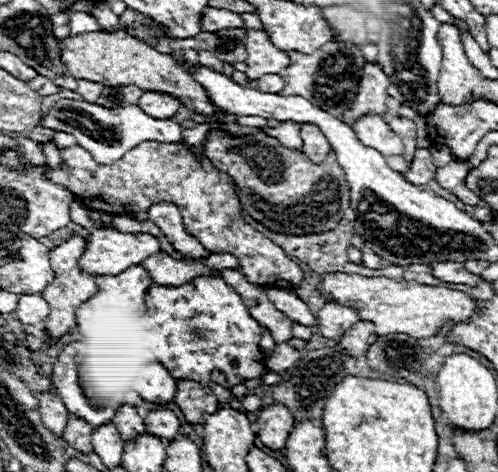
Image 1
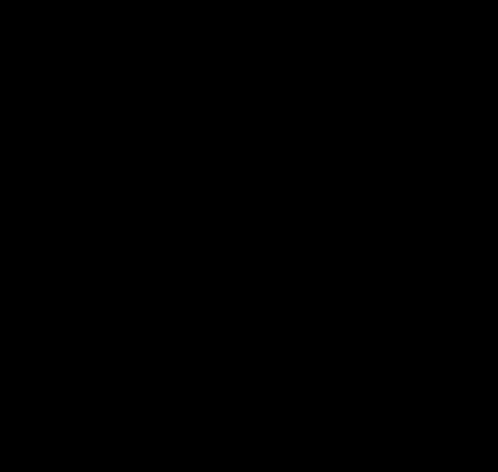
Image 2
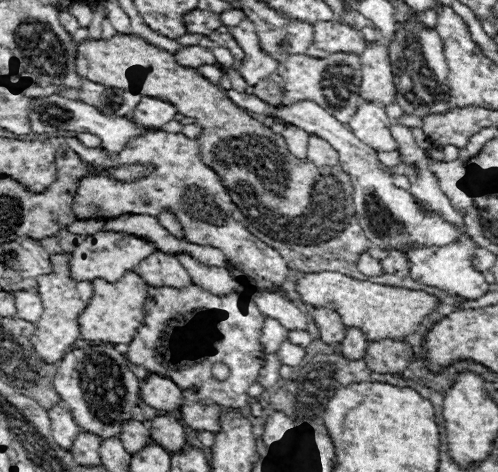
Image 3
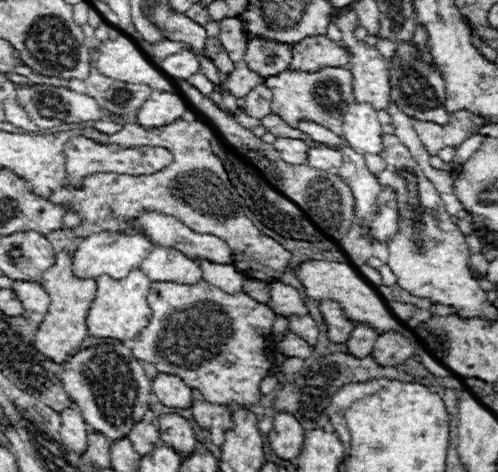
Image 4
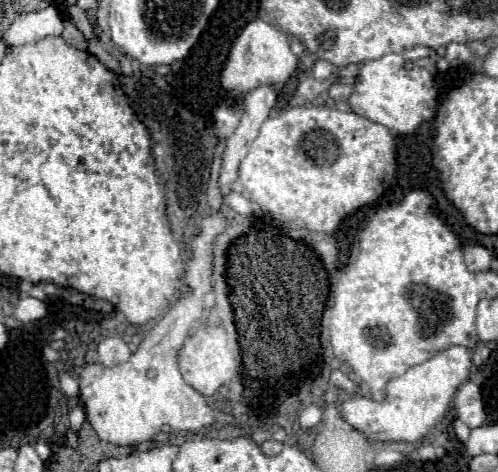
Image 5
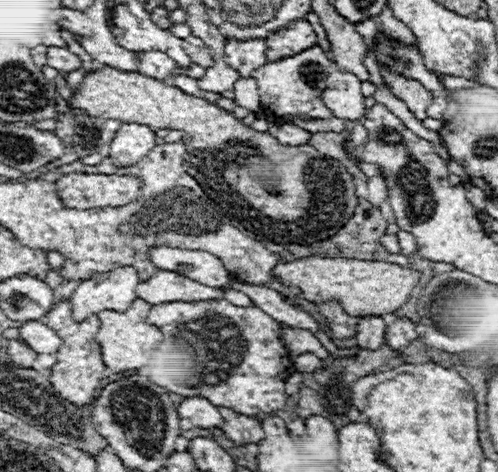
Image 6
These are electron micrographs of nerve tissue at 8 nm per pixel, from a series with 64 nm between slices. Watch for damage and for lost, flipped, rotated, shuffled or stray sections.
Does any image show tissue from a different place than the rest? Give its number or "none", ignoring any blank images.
5

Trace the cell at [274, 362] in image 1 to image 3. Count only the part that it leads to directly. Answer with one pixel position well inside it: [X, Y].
[290, 356]

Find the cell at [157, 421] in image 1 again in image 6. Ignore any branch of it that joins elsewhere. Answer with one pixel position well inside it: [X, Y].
[206, 453]

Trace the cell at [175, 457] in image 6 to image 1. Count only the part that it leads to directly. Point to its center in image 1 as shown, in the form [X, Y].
[128, 423]

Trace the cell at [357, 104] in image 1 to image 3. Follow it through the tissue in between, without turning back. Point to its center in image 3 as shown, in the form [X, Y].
[377, 87]

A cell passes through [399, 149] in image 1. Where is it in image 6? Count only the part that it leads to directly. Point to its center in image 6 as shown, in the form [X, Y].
[343, 96]

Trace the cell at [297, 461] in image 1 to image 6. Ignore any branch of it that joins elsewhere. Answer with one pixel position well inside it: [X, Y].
[357, 459]

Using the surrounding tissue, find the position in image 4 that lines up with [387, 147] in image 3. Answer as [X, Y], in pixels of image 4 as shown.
[380, 153]

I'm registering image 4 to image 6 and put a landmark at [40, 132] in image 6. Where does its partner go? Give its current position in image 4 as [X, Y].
[68, 90]

